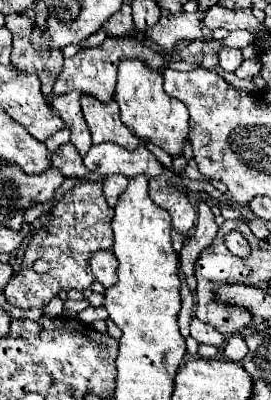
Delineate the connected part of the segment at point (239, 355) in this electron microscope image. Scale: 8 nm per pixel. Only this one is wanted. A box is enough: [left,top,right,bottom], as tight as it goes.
[224,333,248,361]

